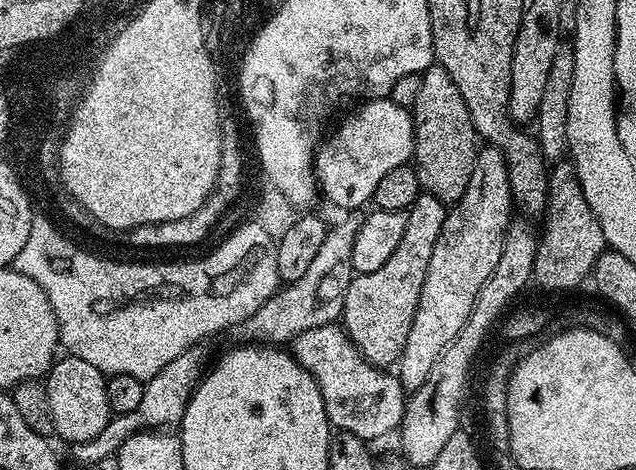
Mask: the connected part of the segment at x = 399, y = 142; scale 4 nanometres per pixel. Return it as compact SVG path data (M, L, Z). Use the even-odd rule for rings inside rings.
M391 97L373 98L357 106L360 107L353 114L346 115L337 124L336 131L332 135L329 133L316 147L315 167L319 193L323 197L325 194L334 205L341 206L346 210L344 212L354 212L358 206L367 207L382 176L394 168L409 165L416 152L416 133L409 107L394 104Z

